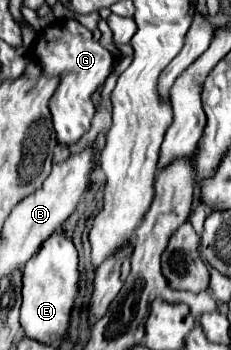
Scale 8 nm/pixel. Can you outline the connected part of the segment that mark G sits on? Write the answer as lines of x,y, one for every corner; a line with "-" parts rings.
57,20
43,32
39,32
33,46
33,54
43,66
47,76
59,76
59,88
49,100
49,110
53,116
53,128
61,144
75,144
89,130
91,118
95,114
95,104
91,100
93,92
105,82
113,68
113,54
93,40
91,30
75,20

